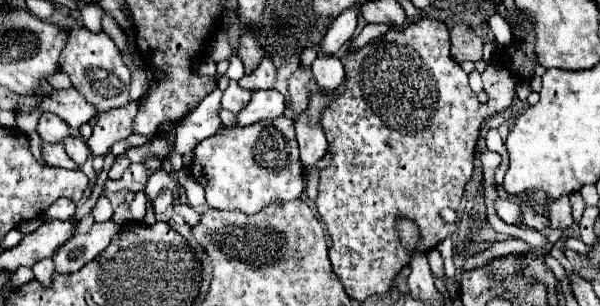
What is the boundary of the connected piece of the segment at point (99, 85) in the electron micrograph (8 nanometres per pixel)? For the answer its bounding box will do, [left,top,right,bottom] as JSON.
[60,26,130,112]

